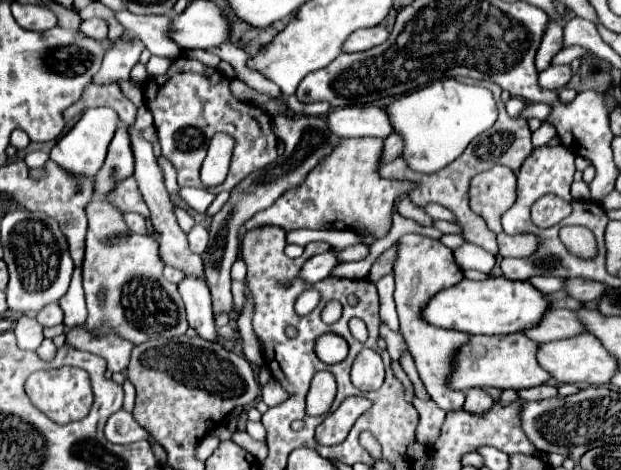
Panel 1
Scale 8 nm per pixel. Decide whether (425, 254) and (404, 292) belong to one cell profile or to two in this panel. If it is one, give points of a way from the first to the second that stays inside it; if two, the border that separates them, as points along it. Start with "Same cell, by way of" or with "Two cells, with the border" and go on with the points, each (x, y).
Same cell, by way of (407, 281)

